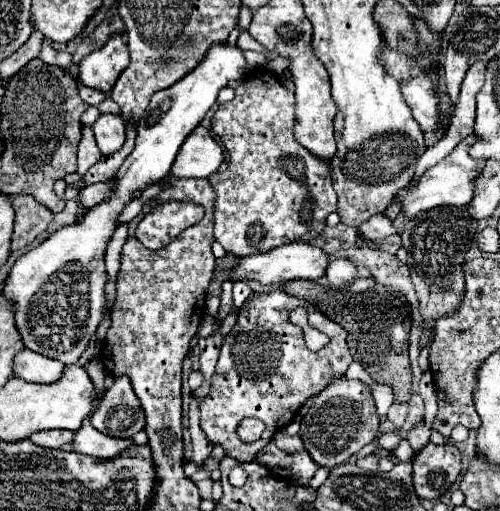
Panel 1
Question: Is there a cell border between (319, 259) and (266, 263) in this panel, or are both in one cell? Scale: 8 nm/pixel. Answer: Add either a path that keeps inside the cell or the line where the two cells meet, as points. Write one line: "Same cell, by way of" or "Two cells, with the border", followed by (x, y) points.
Same cell, by way of (293, 264)

